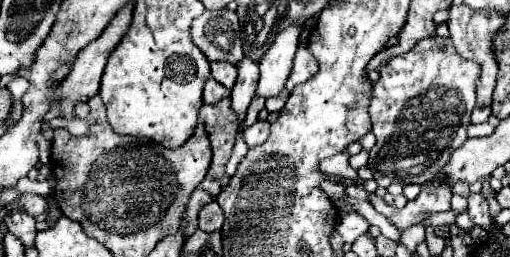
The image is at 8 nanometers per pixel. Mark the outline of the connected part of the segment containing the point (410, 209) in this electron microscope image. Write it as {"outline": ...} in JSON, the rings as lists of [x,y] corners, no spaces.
{"outline":[[[424,184],[418,198],[408,202],[402,210],[396,210],[388,220],[398,228],[398,232],[402,232],[414,224],[420,224],[434,212],[450,210],[450,198],[452,184],[436,184],[436,188],[428,188],[428,184]]]}

